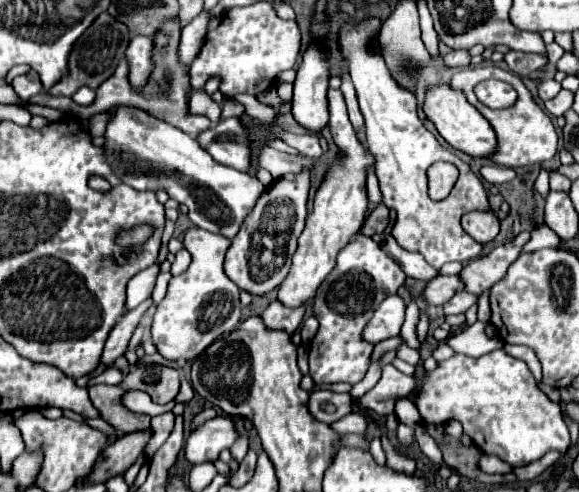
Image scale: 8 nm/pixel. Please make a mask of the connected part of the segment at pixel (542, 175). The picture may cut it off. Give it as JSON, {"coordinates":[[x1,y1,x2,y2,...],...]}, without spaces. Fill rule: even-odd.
{"coordinates":[[540,168,539,175,534,184,534,189,545,199,550,190,549,186,549,176,547,170]]}

